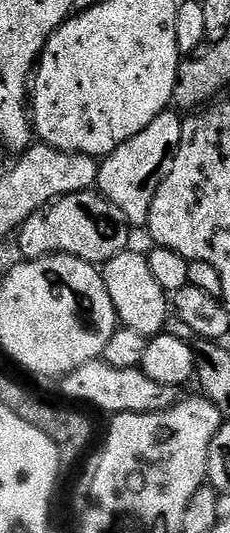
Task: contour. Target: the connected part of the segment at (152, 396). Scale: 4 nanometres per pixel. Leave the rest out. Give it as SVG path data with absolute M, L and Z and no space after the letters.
M103 359L91 361L75 369L73 373L67 373L62 379L62 385L66 396L73 397L76 401L85 401L88 405L97 405L107 415L166 411L182 397L177 386L154 383L154 379L147 377L139 367L119 369L110 367Z

